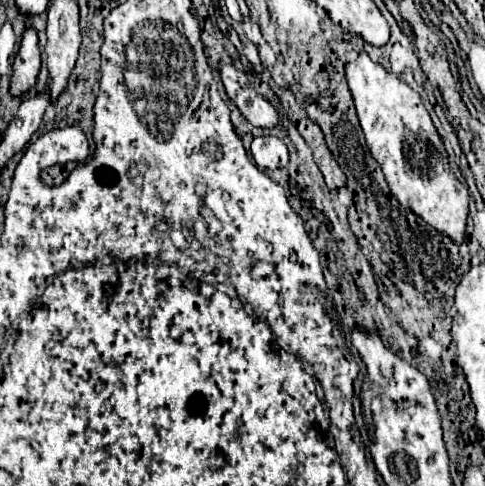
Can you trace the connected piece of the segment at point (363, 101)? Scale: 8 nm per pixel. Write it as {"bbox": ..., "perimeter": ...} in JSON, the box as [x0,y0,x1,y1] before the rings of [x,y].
{"bbox":[346,52,468,244],"perimeter":[[[360,52],[356,60],[348,62],[346,82],[370,154],[380,164],[392,194],[404,208],[412,210],[438,232],[460,244],[464,240],[468,216],[468,186],[458,182],[450,172],[444,142],[436,132],[420,94],[398,80],[396,74],[390,74],[382,64],[372,62],[366,52]]]}

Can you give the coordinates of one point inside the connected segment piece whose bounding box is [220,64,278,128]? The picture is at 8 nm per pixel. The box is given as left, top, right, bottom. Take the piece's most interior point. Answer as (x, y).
(258, 111)

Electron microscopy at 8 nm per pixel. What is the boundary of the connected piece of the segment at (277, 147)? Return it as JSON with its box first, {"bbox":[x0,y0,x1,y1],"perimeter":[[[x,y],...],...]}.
{"bbox":[252,136,288,170],"perimeter":[[[258,136],[252,142],[252,156],[258,168],[278,170],[288,164],[288,148],[278,136]]]}

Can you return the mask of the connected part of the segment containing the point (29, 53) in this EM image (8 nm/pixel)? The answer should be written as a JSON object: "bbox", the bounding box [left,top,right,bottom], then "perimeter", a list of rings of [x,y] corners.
{"bbox":[10,26,40,96],"perimeter":[[[28,26],[24,30],[20,50],[14,58],[12,70],[14,70],[12,84],[10,84],[12,96],[24,94],[36,84],[36,76],[40,70],[40,42],[38,42],[38,34],[34,26]]]}

